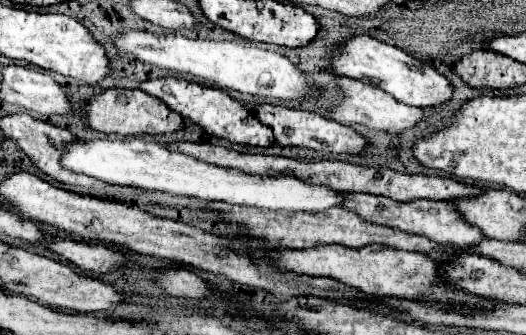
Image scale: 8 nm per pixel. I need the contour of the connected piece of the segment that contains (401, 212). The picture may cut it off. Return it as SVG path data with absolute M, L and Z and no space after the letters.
M342 193L342 209L350 209L358 213L358 217L370 223L394 227L394 229L414 233L414 235L424 235L438 245L454 245L454 247L466 249L468 245L484 239L480 229L466 225L466 221L462 221L462 217L458 215L458 211L450 203L442 203L442 201L414 199L414 201L400 203L388 197L376 197L376 195L366 195L366 193Z

